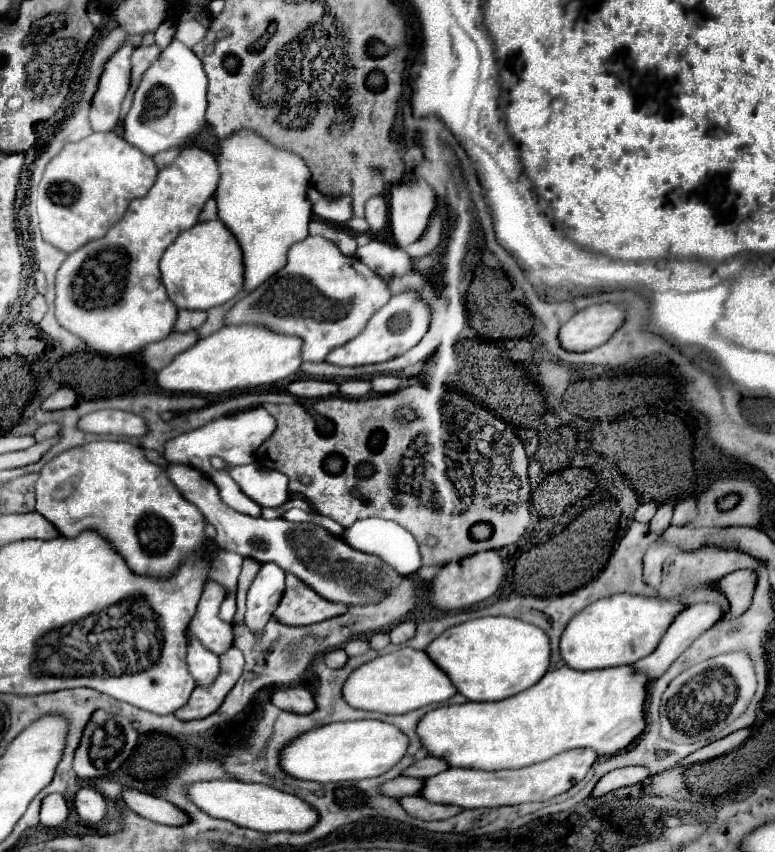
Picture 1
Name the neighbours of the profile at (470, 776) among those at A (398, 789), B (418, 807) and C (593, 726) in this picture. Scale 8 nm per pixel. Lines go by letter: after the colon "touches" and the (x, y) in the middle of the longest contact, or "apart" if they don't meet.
A: touches (423, 786)
B: touches (441, 803)
C: touches (527, 765)

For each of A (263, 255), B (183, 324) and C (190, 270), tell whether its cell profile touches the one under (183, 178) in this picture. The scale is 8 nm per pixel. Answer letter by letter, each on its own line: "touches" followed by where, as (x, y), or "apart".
A: touches (219, 172)
B: touches (175, 320)
C: touches (160, 271)

